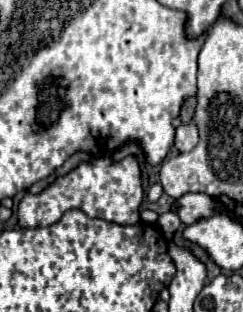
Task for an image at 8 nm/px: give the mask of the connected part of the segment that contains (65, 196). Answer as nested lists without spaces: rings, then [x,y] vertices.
[[[126,156],[118,164],[112,164],[112,158],[94,158],[92,162],[80,164],[64,178],[58,178],[52,186],[48,186],[38,196],[26,194],[20,202],[18,222],[22,228],[50,226],[58,222],[66,210],[78,208],[90,218],[100,218],[120,226],[130,226],[140,222],[138,208],[142,204],[142,198],[144,198],[142,178],[140,178],[140,168],[134,156]]]

